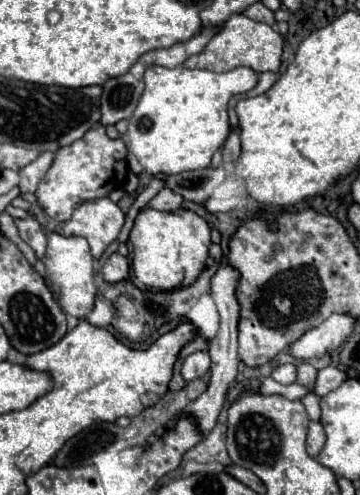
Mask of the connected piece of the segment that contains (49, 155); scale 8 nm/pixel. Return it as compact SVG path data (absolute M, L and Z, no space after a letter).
M43 152L35 162L27 164L25 168L19 170L19 176L21 176L19 190L21 190L21 194L37 190L37 184L41 182L45 172L51 168L51 162L53 162L53 152Z

